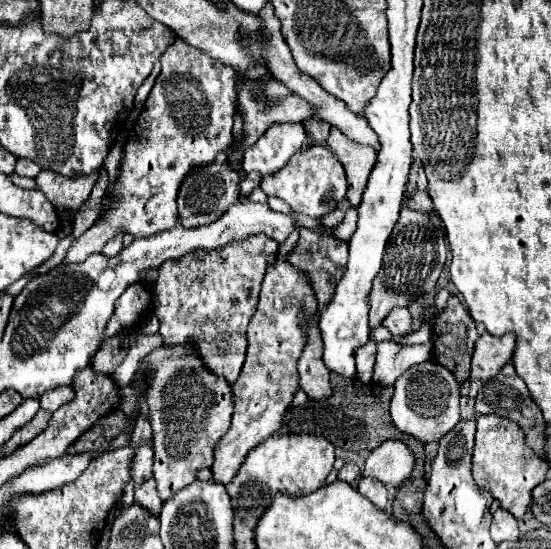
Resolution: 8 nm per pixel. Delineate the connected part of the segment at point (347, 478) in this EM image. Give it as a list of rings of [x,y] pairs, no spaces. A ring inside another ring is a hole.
[[[346,462],[342,466],[342,470],[338,472],[338,478],[344,480],[344,482],[348,482],[348,484],[354,484],[360,478],[360,468],[354,462]]]

